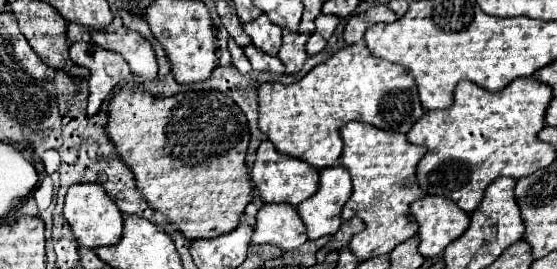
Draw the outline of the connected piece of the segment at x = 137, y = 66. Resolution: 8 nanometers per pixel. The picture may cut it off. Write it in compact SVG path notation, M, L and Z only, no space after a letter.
M93 32L91 40L105 50L113 50L121 54L127 60L133 74L143 76L145 80L153 80L157 76L155 52L141 34L137 32L125 32L125 34Z

